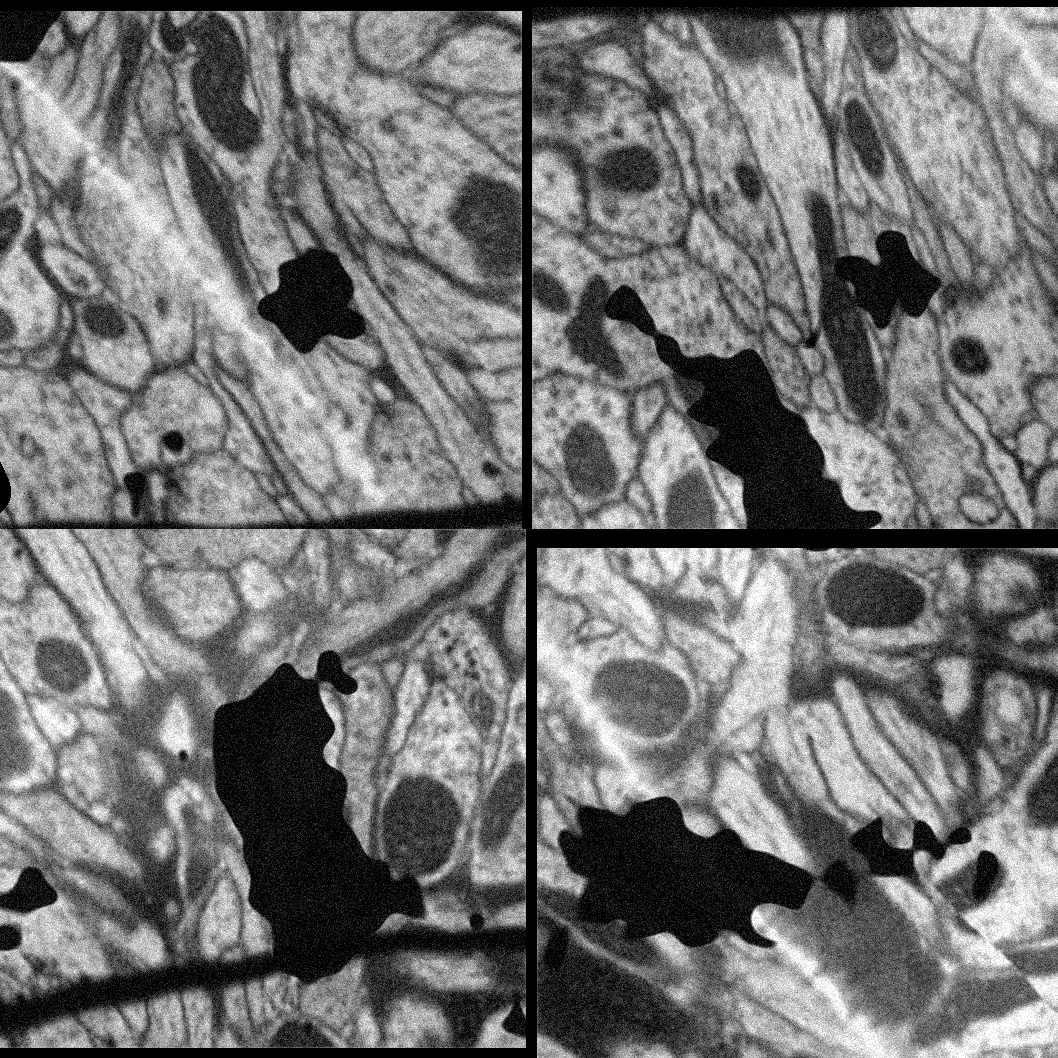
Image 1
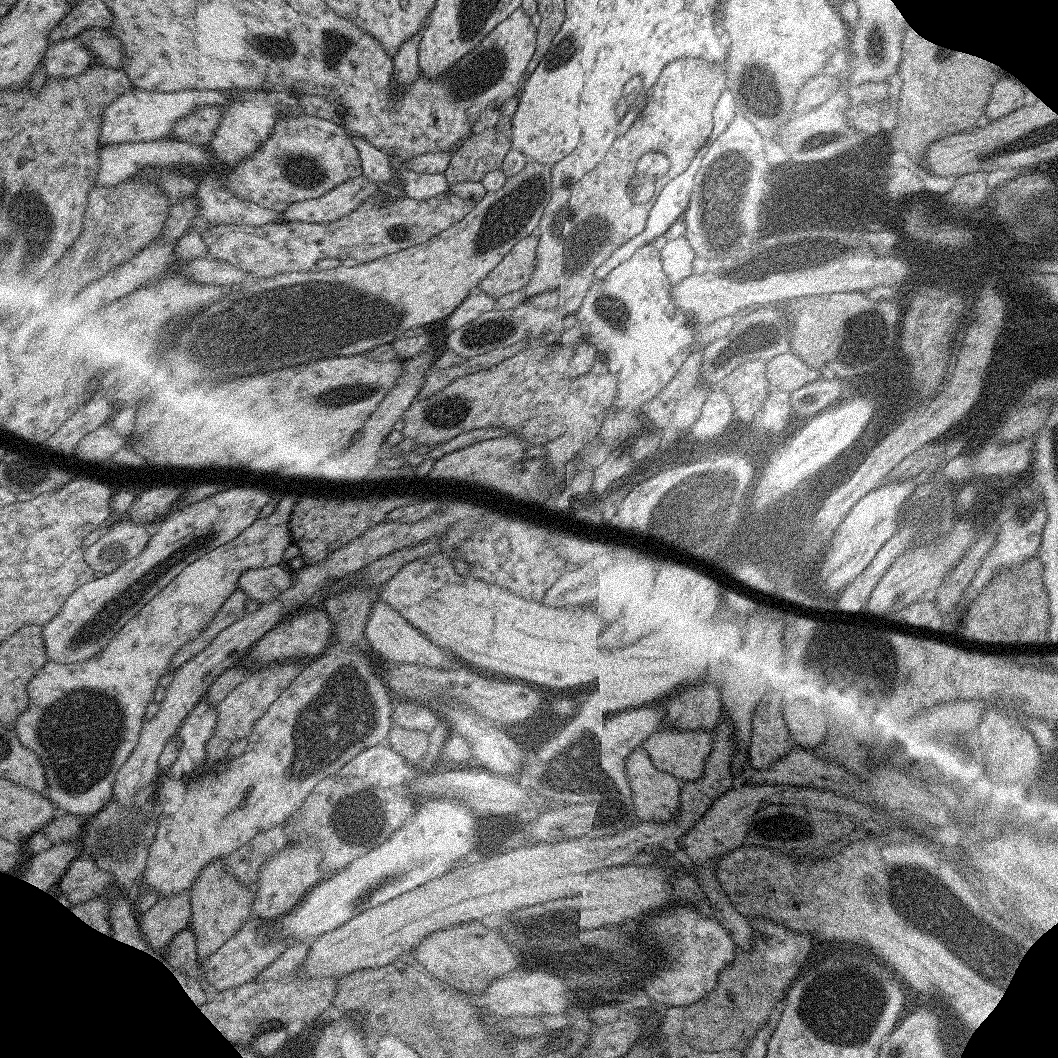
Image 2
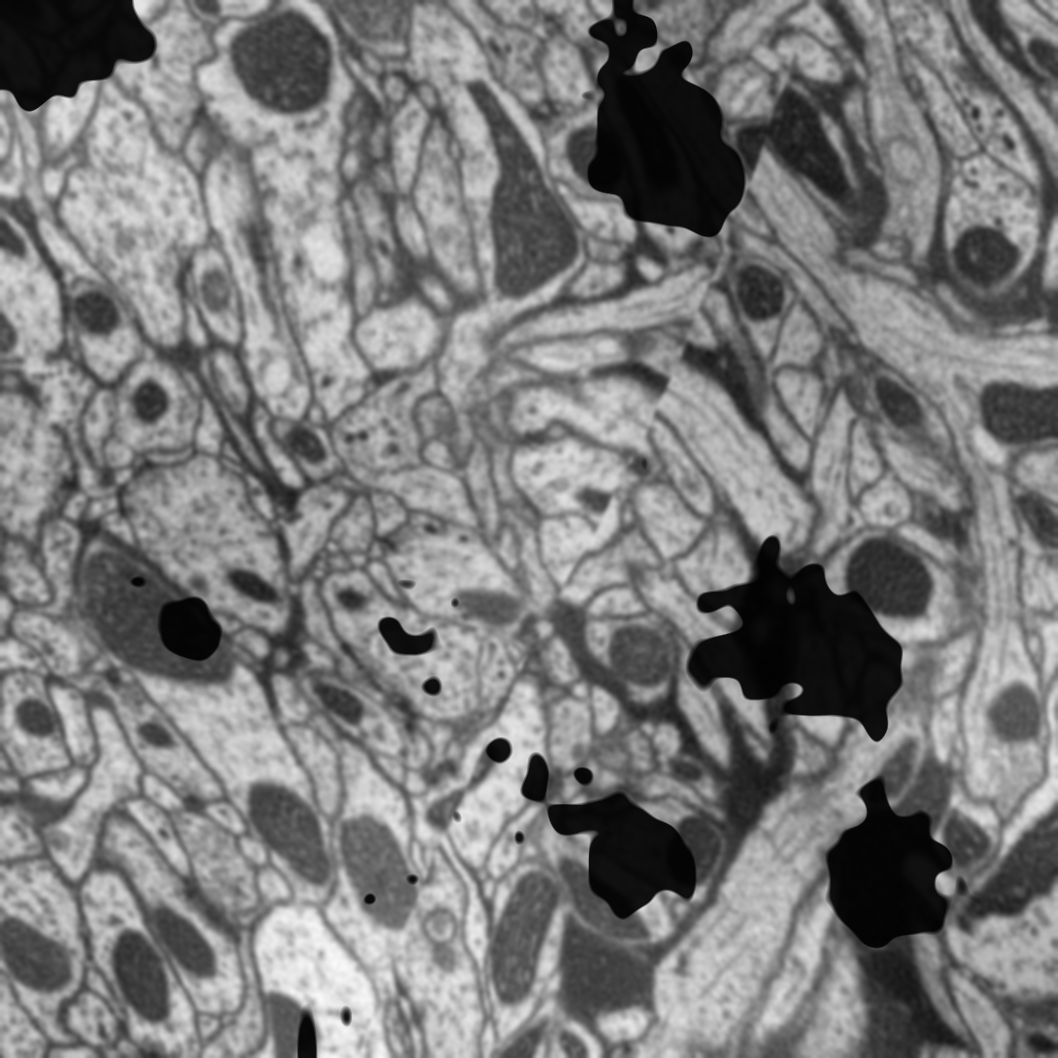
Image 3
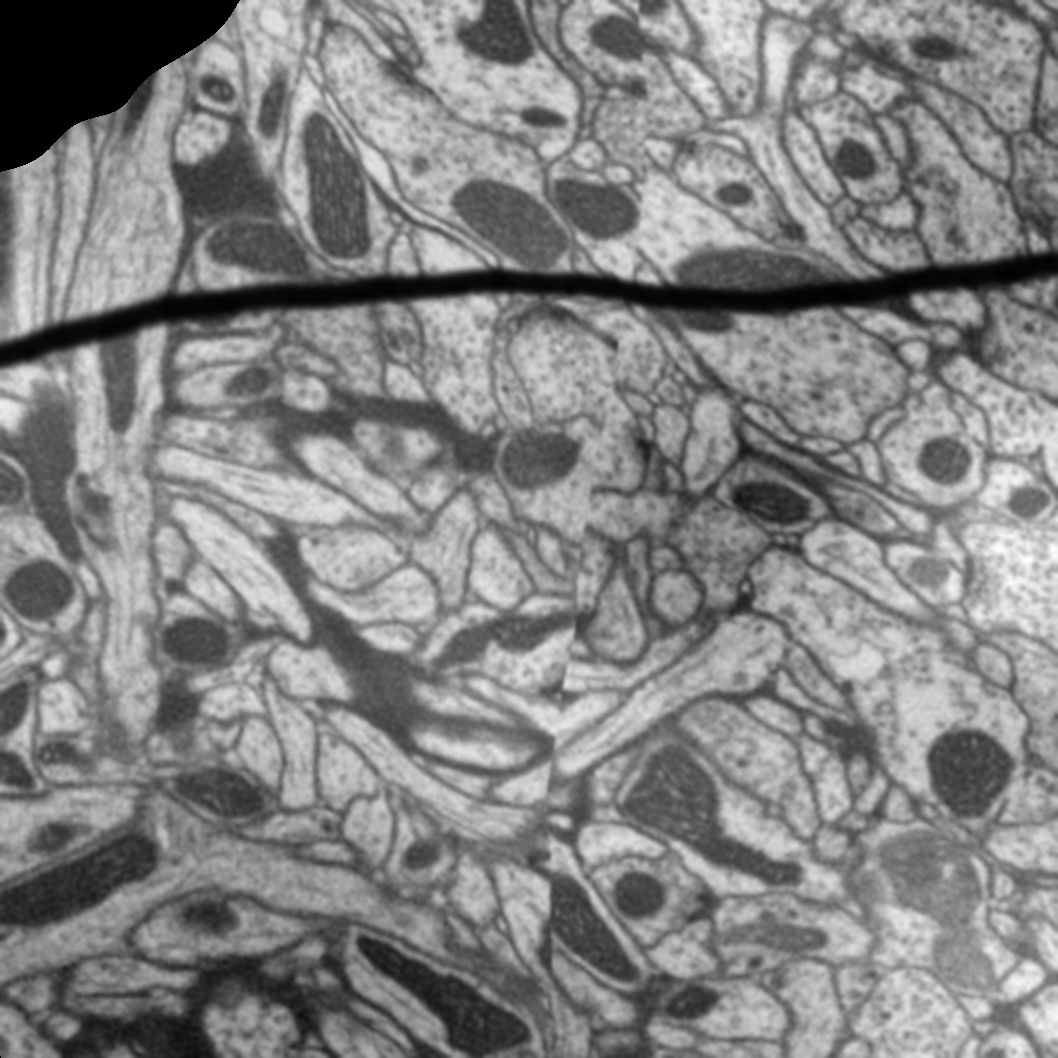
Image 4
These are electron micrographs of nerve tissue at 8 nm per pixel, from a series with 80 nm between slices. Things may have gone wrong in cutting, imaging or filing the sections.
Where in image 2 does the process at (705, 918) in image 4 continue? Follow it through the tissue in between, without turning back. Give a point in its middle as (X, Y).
(280, 884)

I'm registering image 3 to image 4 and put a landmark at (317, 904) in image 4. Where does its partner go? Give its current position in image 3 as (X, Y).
(879, 285)

